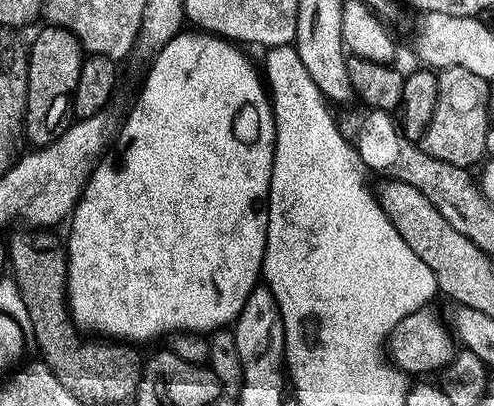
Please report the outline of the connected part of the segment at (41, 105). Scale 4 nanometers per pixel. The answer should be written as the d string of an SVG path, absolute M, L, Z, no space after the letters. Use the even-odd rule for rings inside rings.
M44 24L44 29L29 41L27 53L27 109L23 113L23 129L47 129L47 141L55 141L69 124L69 110L77 79L81 75L85 50L67 29Z

